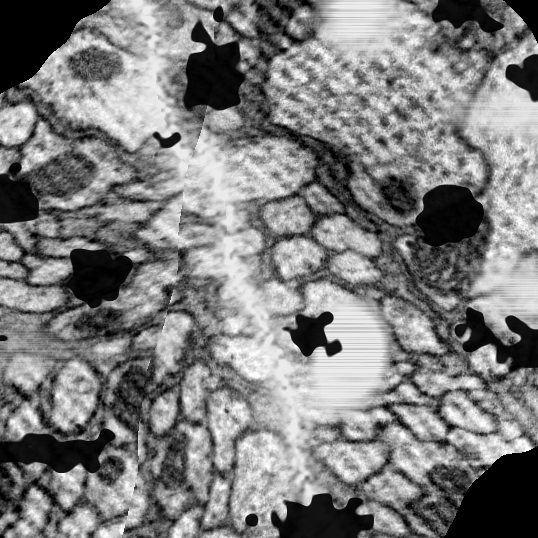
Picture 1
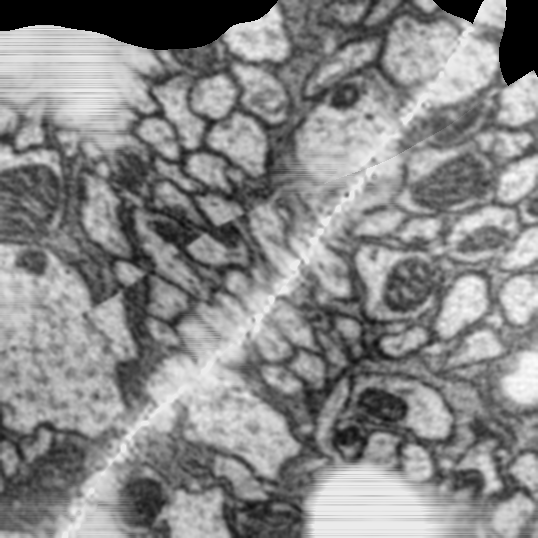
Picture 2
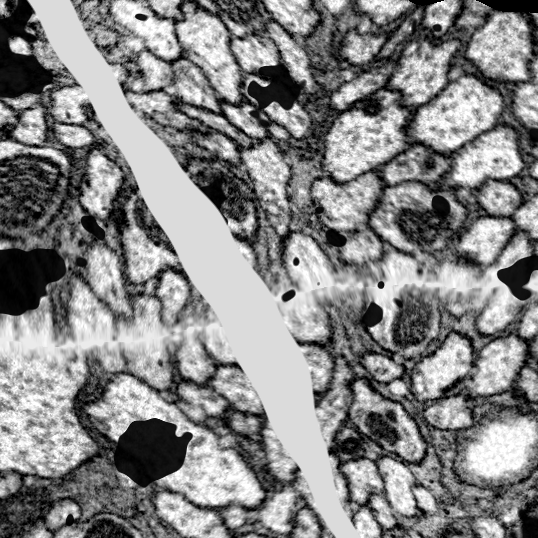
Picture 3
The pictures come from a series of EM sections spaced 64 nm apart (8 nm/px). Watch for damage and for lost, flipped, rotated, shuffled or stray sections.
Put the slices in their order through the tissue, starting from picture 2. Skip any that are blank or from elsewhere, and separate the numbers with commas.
2, 3, 1

